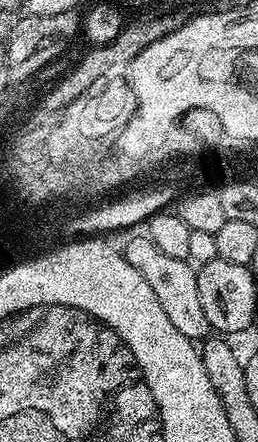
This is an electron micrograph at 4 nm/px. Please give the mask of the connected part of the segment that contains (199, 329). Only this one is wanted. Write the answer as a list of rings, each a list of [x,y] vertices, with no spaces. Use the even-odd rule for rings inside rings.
[[[144,232],[134,235],[125,246],[122,246],[122,253],[126,264],[136,269],[146,279],[146,284],[150,284],[162,312],[166,312],[170,324],[174,324],[174,328],[178,328],[182,336],[193,340],[209,337],[210,327],[206,320],[206,312],[202,308],[202,300],[198,297],[197,267],[188,258],[169,256],[162,252],[162,248],[151,242]]]

